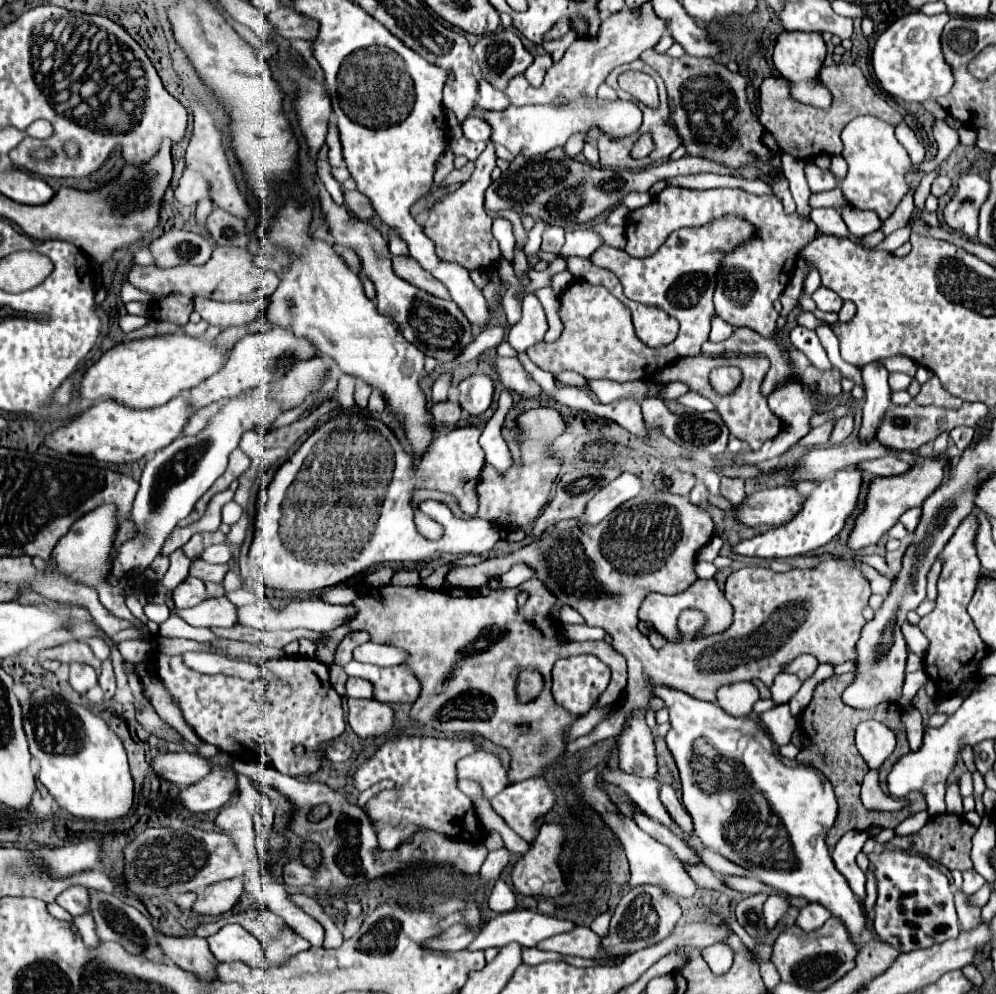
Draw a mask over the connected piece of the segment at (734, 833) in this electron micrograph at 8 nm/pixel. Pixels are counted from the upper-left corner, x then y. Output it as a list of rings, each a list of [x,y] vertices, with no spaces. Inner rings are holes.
[[[655,688],[655,696],[665,700],[665,708],[671,716],[671,730],[665,740],[679,768],[683,804],[693,818],[695,836],[699,836],[707,848],[747,868],[751,876],[759,878],[761,882],[791,896],[803,896],[825,906],[831,916],[843,920],[853,944],[859,948],[865,940],[863,934],[867,932],[867,916],[863,906],[859,908],[861,902],[851,892],[843,874],[837,872],[825,844],[825,836],[837,818],[837,798],[831,782],[812,766],[798,764],[797,761],[793,761],[793,764],[783,762],[773,740],[767,736],[761,724],[751,718],[729,716],[723,712],[723,708],[719,708],[719,704],[695,700],[693,696],[673,688]],[[701,740],[711,748],[701,748]]]

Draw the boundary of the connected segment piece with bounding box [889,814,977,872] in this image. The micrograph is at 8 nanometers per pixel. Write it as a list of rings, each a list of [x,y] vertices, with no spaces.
[[[939,814],[939,816],[933,816],[927,820],[927,824],[911,834],[911,836],[895,836],[891,838],[889,842],[895,846],[895,848],[901,848],[905,852],[915,852],[915,854],[921,854],[921,856],[929,856],[933,860],[937,860],[939,864],[943,864],[947,870],[969,870],[973,868],[973,862],[969,858],[971,854],[971,838],[975,834],[975,826],[971,826],[963,816],[957,816],[957,814]]]

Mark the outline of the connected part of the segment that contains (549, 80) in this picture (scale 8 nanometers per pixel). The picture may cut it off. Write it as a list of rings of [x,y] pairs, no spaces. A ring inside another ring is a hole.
[[[649,2],[643,4],[641,14],[633,12],[633,10],[621,10],[621,12],[613,14],[607,20],[601,22],[599,36],[595,36],[595,40],[577,38],[567,48],[563,58],[547,70],[545,80],[543,80],[543,84],[539,88],[533,88],[527,82],[527,78],[523,74],[519,74],[519,76],[509,80],[509,84],[505,88],[505,94],[507,94],[507,98],[511,100],[513,106],[547,104],[553,98],[557,98],[559,94],[565,96],[565,98],[575,98],[581,92],[587,92],[589,96],[595,96],[599,84],[605,82],[605,78],[611,74],[613,68],[637,60],[639,54],[643,50],[647,50],[647,48],[653,48],[665,32],[667,32],[667,24],[659,16],[655,16]]]

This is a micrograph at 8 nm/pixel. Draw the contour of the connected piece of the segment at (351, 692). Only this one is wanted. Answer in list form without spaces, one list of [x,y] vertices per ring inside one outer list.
[[[349,676],[345,690],[347,690],[347,696],[351,696],[351,698],[373,698],[373,686],[371,686],[371,682],[367,682],[363,678]]]

